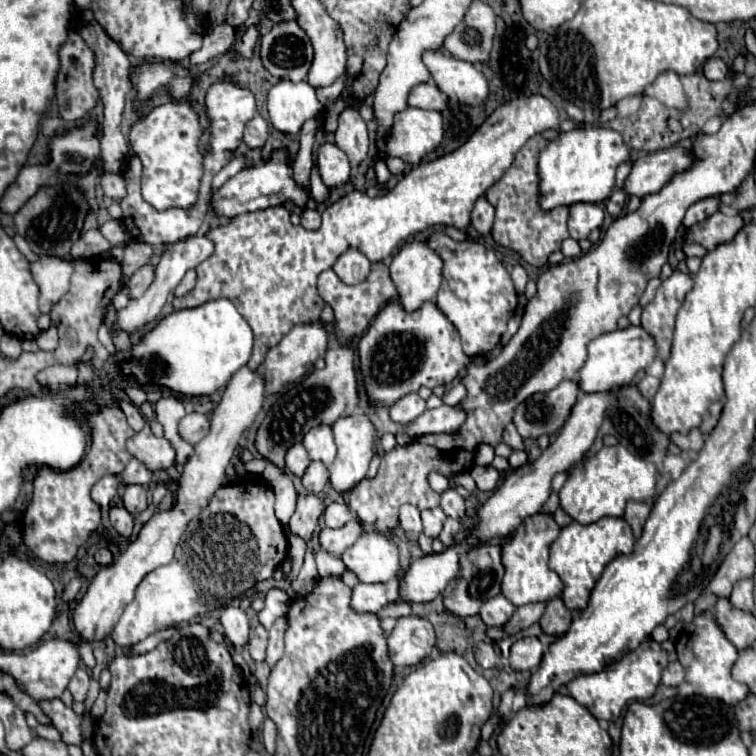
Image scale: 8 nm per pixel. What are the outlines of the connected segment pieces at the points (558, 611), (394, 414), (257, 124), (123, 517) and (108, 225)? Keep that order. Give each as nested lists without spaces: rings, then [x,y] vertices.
[[[552,598],[546,602],[546,610],[540,618],[540,626],[544,634],[564,634],[570,628],[572,622],[572,612],[564,606],[560,598]]]
[[[406,394],[402,396],[400,400],[396,400],[392,406],[390,406],[390,418],[396,422],[396,424],[408,424],[412,422],[416,416],[420,416],[422,412],[426,410],[426,402],[416,394]]]
[[[262,116],[252,118],[252,122],[248,122],[246,130],[244,130],[244,144],[248,148],[262,148],[264,142],[268,138],[268,124]]]
[[[114,506],[114,508],[110,510],[110,524],[112,524],[112,528],[114,528],[120,536],[124,536],[124,538],[130,538],[130,536],[132,536],[134,518],[132,518],[132,514],[130,514],[126,508]]]
[[[108,220],[108,222],[100,224],[100,232],[102,232],[102,236],[108,236],[108,240],[114,246],[122,246],[130,240],[130,234],[128,234],[128,230],[124,230],[122,220]]]

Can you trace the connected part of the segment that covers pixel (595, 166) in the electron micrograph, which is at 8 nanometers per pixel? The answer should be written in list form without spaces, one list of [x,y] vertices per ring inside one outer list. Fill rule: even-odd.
[[[574,128],[560,134],[560,138],[546,144],[538,158],[540,208],[548,212],[556,206],[572,206],[576,202],[604,202],[614,190],[620,162],[630,162],[630,148],[612,128]]]

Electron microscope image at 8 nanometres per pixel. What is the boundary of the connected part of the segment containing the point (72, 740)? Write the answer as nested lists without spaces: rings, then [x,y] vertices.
[[[54,698],[54,700],[48,700],[48,702],[38,702],[38,704],[52,718],[54,728],[62,734],[62,740],[66,744],[82,744],[80,716],[76,716],[72,708],[64,706],[60,698]]]

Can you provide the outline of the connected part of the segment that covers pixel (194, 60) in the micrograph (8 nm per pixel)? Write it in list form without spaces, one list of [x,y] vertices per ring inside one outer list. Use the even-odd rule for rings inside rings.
[[[220,24],[220,26],[210,28],[206,32],[206,36],[204,36],[202,48],[190,54],[190,58],[188,58],[190,64],[194,64],[194,66],[196,64],[204,64],[204,62],[208,62],[208,60],[212,60],[212,58],[228,52],[228,48],[234,42],[234,38],[236,38],[236,32],[228,24]]]

